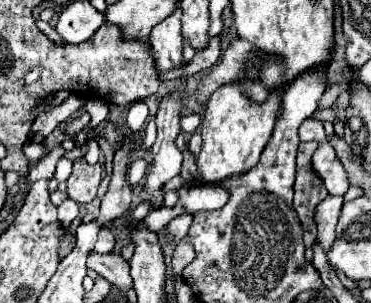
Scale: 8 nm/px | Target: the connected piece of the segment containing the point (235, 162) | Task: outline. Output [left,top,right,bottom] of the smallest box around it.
[197,84,281,182]

